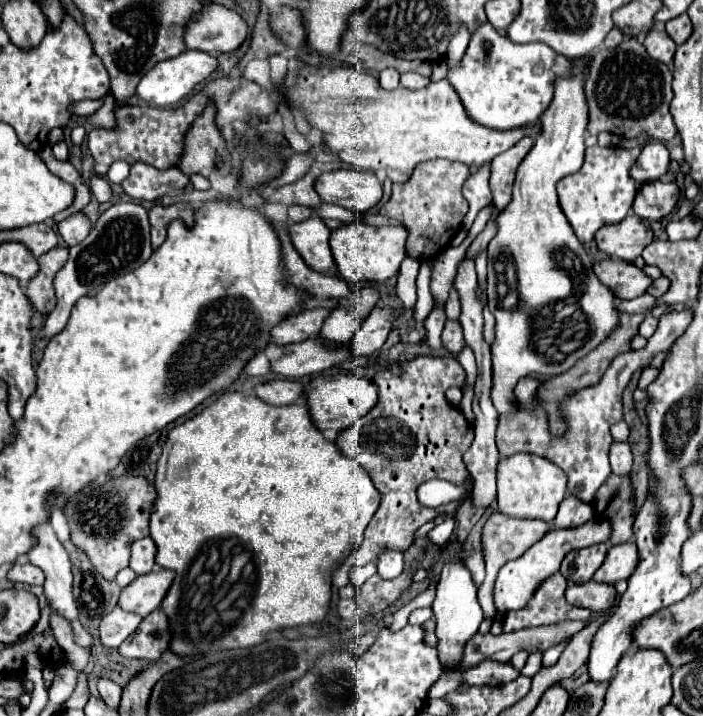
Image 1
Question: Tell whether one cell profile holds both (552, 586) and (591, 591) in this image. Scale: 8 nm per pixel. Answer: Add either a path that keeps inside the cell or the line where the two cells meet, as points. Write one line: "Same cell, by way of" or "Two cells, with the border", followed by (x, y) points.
Two cells, with the border (569, 583), (565, 591), (566, 600), (571, 605), (576, 605), (577, 607), (590, 609), (594, 615)

